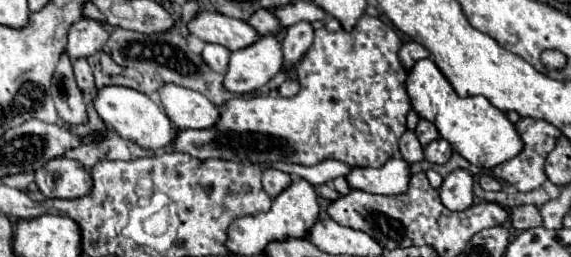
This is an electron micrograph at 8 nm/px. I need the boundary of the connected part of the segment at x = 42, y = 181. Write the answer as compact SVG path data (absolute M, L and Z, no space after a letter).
M57 157L45 163L35 171L35 181L45 197L77 199L85 197L85 193L93 189L89 171L79 161L67 157Z

